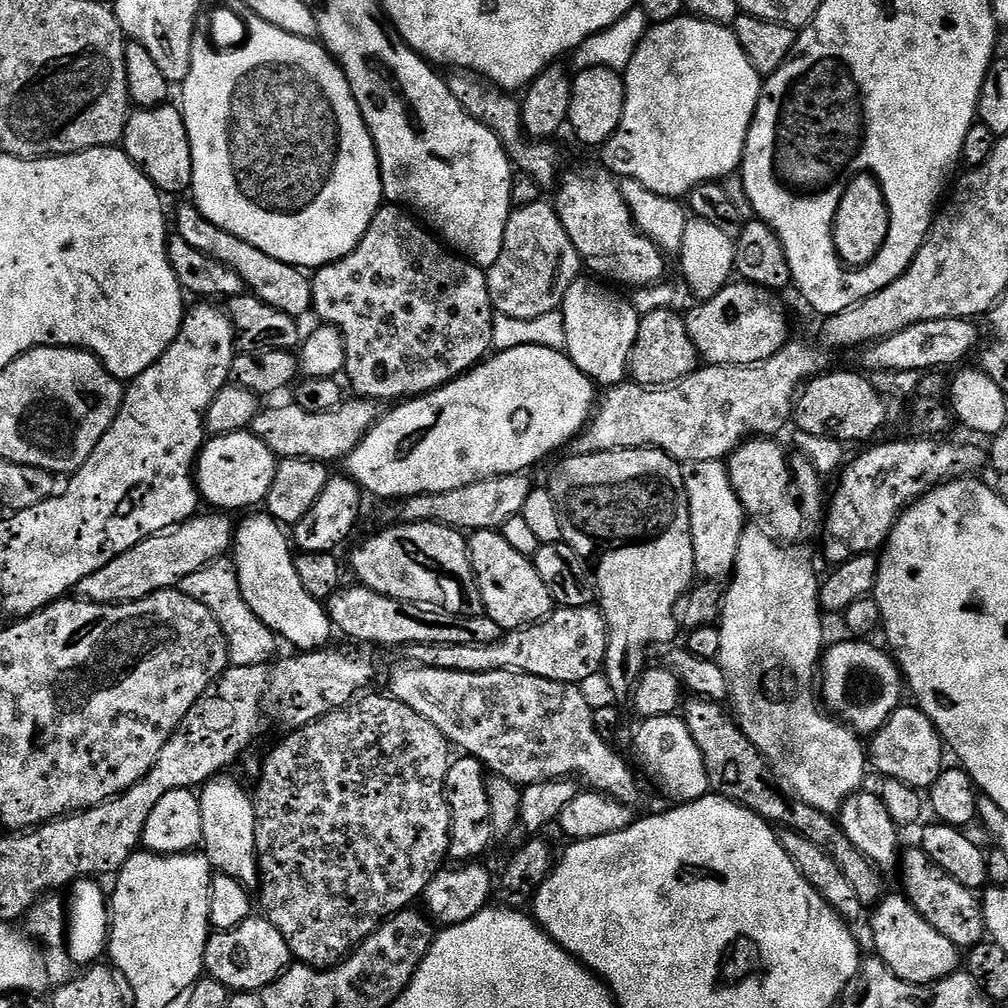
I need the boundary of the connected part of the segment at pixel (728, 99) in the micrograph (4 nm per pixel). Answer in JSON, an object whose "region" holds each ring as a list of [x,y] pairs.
{"region":[[[681,14],[664,24],[652,24],[636,48],[630,65],[630,91],[618,130],[603,145],[603,167],[613,177],[637,180],[654,194],[687,197],[699,184],[720,182],[741,167],[748,128],[760,97],[762,77],[750,66],[731,27]]]}

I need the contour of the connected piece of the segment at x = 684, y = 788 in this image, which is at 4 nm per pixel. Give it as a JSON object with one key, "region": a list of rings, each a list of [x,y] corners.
{"region":[[[679,715],[659,716],[643,721],[636,732],[636,760],[644,772],[676,804],[688,804],[709,795],[710,785],[702,754],[690,738],[690,730]]]}

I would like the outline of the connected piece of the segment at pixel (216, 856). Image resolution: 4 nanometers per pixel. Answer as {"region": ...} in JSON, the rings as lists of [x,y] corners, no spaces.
{"region":[[[228,774],[213,776],[198,792],[204,835],[202,852],[219,875],[234,878],[252,890],[260,878],[260,865],[256,863],[256,805],[238,781],[224,775]]]}

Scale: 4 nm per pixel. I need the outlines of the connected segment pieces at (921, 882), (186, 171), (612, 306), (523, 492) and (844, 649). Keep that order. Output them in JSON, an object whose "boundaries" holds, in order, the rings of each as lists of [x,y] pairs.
{"boundaries":[[[[913,846],[912,849],[905,851],[902,856],[902,868],[904,864],[904,888],[908,901],[914,905],[921,914],[926,918],[926,922],[930,922],[930,926],[934,926],[942,934],[946,934],[946,938],[950,938],[950,942],[954,942],[957,948],[961,950],[971,950],[973,946],[981,943],[985,939],[986,929],[984,927],[984,910],[982,900],[973,889],[962,886],[954,878],[950,878],[950,874],[946,874],[946,870],[942,870],[935,864],[933,860],[925,854],[923,848]]],[[[161,106],[133,111],[126,122],[122,150],[146,174],[161,193],[187,193],[192,186],[192,151],[183,111],[179,107]]],[[[581,278],[566,290],[562,305],[566,338],[563,351],[597,386],[625,383],[629,375],[628,359],[638,338],[641,313],[626,295],[619,296],[615,287],[596,278]]],[[[515,472],[505,476],[492,476],[489,480],[479,480],[458,490],[410,496],[399,505],[399,519],[405,524],[430,522],[461,530],[500,530],[506,521],[520,515],[522,506],[526,506],[526,498],[534,487],[534,481],[528,476],[531,475]]],[[[863,638],[845,639],[833,648],[831,645],[822,657],[822,700],[853,732],[874,734],[890,718],[892,711],[901,707],[900,695],[905,695],[906,681],[899,664],[883,647],[875,648]]]]}

